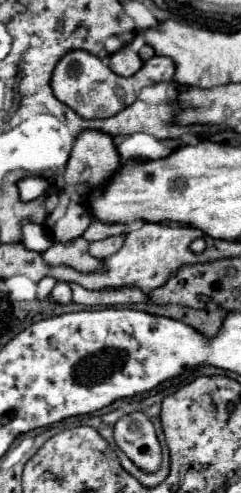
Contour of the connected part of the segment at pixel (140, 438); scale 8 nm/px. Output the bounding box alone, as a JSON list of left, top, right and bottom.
[114,411,160,473]

